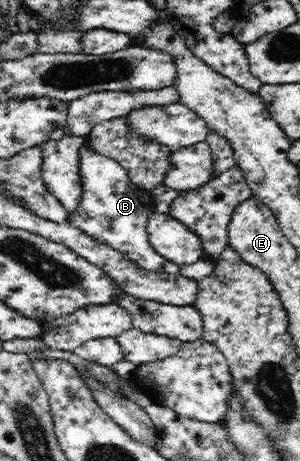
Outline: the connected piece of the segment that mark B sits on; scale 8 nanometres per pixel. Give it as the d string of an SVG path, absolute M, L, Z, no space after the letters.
M87 142L79 149L78 157L82 193L79 206L68 217L71 225L127 255L145 270L178 272L178 266L159 256L147 239L145 223L147 217L156 211L151 191L133 183L127 171L115 159L95 152Z

